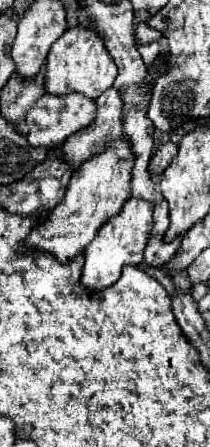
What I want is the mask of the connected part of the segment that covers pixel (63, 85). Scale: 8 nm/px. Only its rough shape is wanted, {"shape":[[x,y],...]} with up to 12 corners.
{"shape":[[68,28],[46,60],[46,92],[98,98],[118,74],[102,38]]}

